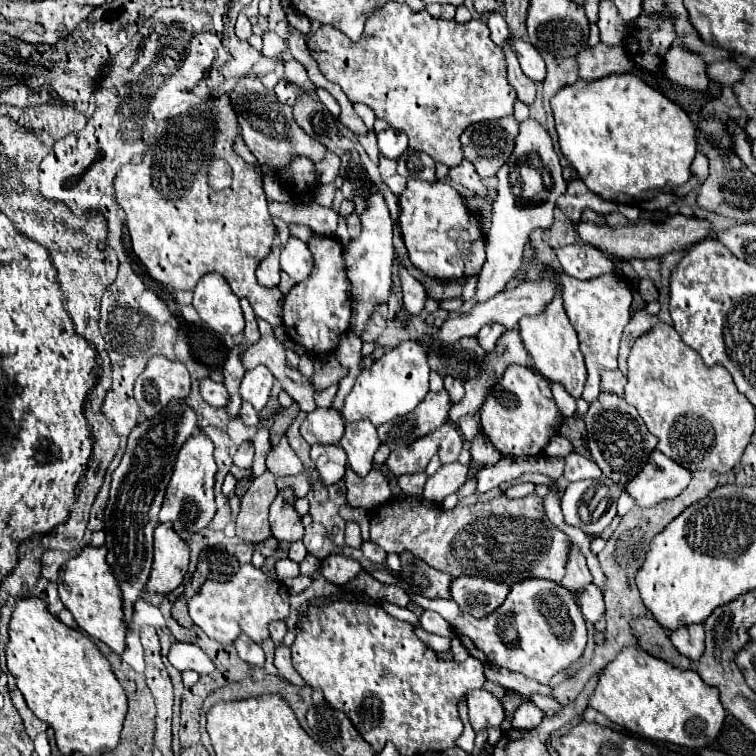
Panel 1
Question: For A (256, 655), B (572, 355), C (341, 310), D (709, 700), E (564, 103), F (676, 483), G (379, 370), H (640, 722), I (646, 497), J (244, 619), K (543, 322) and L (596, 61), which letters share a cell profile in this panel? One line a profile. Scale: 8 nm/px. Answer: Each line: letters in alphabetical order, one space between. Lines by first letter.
A
B K
C
D H
E
F I
G
J
L

